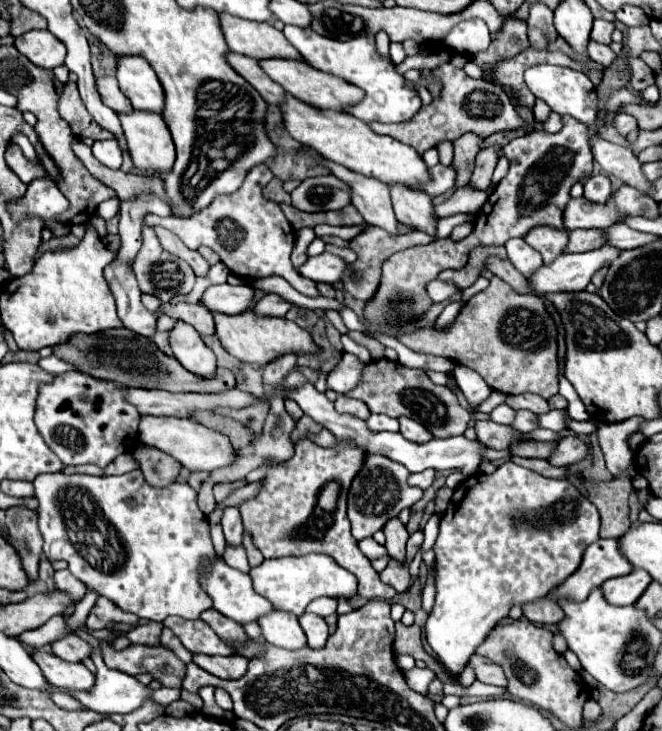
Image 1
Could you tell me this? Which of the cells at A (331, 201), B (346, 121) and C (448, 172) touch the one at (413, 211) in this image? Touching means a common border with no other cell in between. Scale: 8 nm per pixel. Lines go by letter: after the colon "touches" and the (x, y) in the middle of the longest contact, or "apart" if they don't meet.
A: apart
B: touches (406, 186)
C: touches (427, 193)

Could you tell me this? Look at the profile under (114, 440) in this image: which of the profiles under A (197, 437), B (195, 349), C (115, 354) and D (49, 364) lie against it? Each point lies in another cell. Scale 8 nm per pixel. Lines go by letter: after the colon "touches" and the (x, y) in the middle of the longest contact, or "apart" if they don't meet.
A: touches (138, 429)
B: apart
C: touches (101, 378)
D: touches (64, 371)

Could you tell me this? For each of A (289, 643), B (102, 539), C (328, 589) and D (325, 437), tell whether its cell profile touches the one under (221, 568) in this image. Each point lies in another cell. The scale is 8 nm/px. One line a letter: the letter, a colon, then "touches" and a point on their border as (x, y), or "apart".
A: touches (266, 615)
B: touches (206, 590)
C: touches (260, 593)
D: apart

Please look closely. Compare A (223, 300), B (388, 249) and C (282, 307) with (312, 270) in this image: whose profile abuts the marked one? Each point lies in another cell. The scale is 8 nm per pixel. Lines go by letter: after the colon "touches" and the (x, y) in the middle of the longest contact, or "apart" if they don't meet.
A: apart
B: touches (344, 272)
C: apart

